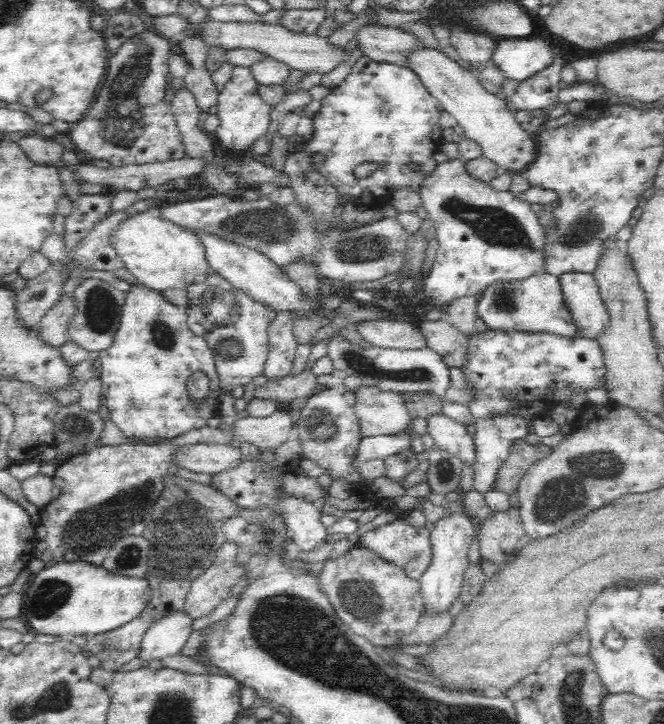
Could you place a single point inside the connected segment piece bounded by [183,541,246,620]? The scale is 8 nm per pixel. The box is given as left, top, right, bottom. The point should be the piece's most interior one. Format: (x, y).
(212, 585)

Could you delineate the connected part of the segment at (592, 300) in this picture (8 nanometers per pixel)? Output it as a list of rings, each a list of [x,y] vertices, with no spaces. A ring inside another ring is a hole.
[[[566,273],[559,276],[562,296],[576,323],[579,336],[596,340],[608,328],[608,309],[598,292],[593,274]]]

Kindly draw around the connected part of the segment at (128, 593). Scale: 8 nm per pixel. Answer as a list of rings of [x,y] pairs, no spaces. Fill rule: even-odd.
[[[57,562],[32,575],[25,590],[22,618],[35,634],[61,638],[89,636],[116,630],[145,609],[152,589],[144,577],[114,574],[102,565],[87,562]]]

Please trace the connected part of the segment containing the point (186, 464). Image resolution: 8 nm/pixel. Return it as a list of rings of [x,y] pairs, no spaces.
[[[195,445],[174,452],[174,463],[196,474],[221,474],[237,468],[242,460],[239,448],[231,445]]]

